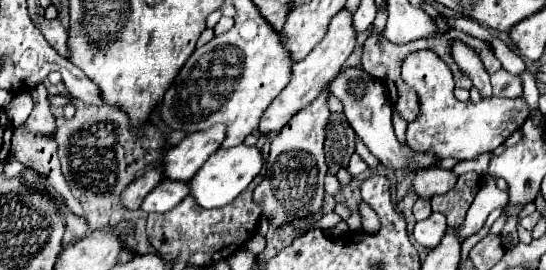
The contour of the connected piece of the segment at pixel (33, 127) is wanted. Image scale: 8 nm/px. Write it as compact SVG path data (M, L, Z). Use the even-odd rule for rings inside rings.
M38 83L32 87L30 91L32 99L34 99L34 109L26 121L26 127L34 133L54 133L54 115L50 111L50 101L48 101L48 91L44 83Z

